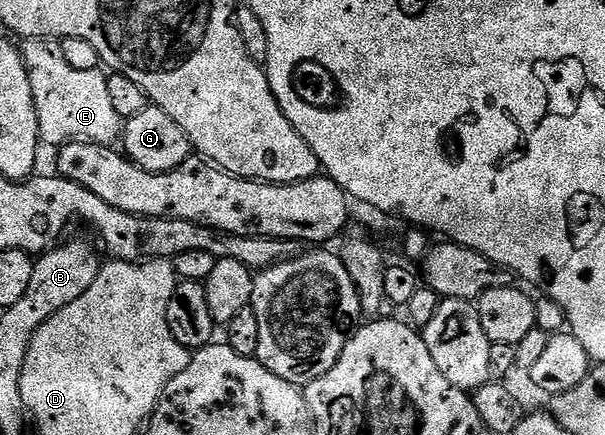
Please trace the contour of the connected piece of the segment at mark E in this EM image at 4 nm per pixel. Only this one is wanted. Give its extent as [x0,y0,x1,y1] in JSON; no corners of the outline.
[21,38,125,148]

